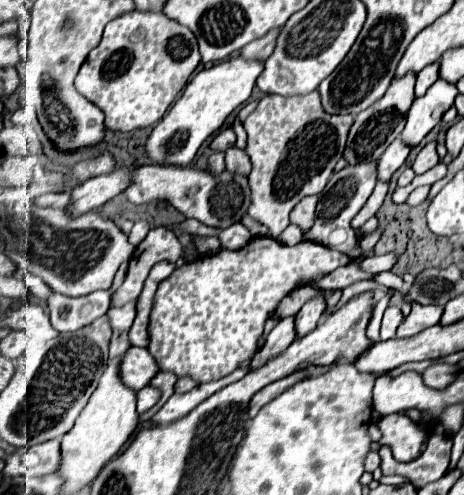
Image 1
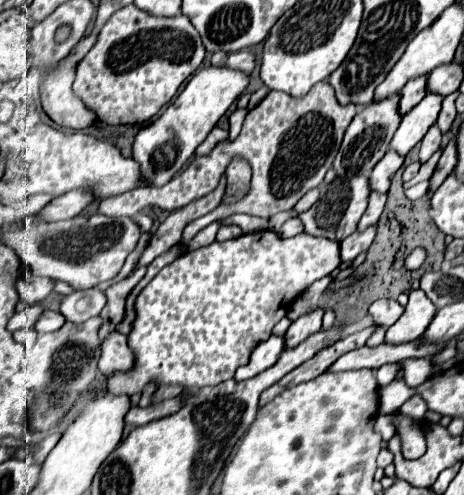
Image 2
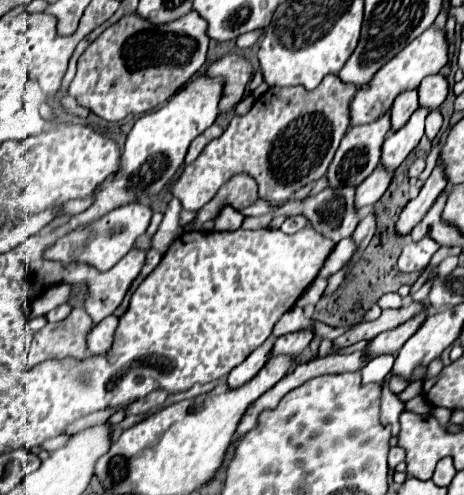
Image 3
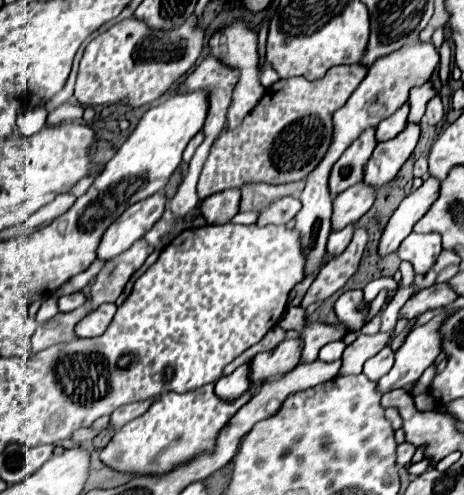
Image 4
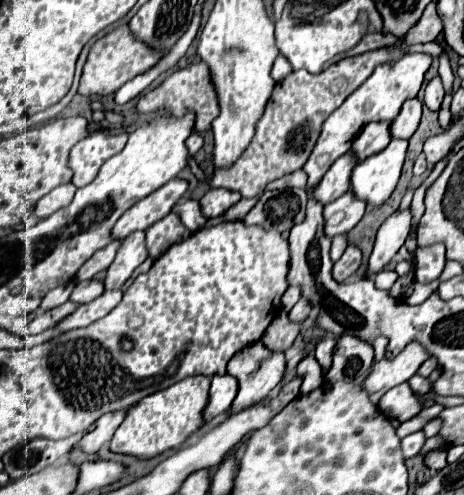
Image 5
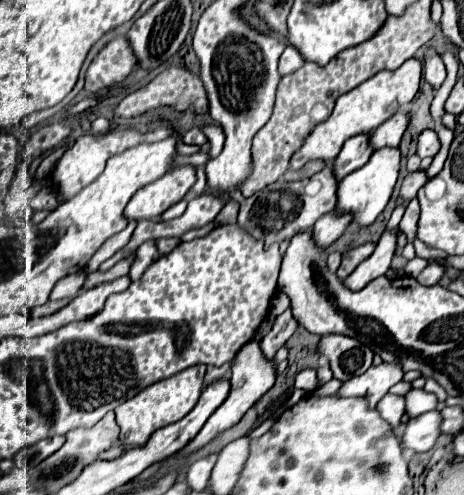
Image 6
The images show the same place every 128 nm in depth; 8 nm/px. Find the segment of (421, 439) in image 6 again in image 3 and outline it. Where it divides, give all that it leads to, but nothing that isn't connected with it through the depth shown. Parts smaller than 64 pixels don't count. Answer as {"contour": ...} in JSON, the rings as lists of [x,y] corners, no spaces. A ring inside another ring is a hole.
{"contour":[[[394,446],[390,448],[390,454],[388,454],[388,466],[394,470],[400,462],[404,462],[404,458],[406,458],[406,450],[400,446]]]}

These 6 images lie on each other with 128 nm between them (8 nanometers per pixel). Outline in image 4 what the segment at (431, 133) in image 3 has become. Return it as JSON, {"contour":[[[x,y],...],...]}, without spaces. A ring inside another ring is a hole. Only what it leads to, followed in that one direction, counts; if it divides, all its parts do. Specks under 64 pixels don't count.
{"contour":[[[436,94],[428,106],[426,106],[426,120],[428,124],[440,124],[442,122],[442,116],[444,116],[444,110],[442,110],[442,100],[440,100],[440,94]]]}

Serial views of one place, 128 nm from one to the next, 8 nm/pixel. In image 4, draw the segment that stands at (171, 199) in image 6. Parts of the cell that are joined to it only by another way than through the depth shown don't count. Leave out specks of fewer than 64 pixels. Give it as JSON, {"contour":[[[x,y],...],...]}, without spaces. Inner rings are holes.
{"contour":[[[158,192],[126,208],[126,212],[104,232],[98,248],[98,258],[110,260],[128,250],[136,240],[144,236],[144,232],[148,232],[148,228],[158,222],[158,218],[164,214],[166,202],[166,194]]]}

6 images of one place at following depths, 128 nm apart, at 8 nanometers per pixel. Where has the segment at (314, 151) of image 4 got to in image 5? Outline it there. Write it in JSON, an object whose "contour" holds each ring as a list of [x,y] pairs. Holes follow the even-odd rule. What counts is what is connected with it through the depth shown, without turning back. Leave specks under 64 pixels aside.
{"contour":[[[431,1],[422,18],[398,40],[394,46],[384,46],[378,50],[370,50],[352,58],[344,58],[320,74],[310,74],[308,70],[296,70],[284,80],[280,80],[272,92],[272,98],[256,126],[256,134],[248,146],[248,150],[236,160],[236,164],[228,170],[214,170],[210,176],[212,188],[228,188],[240,192],[242,198],[256,198],[264,192],[266,184],[284,174],[300,170],[308,160],[320,128],[324,120],[350,96],[372,72],[378,64],[394,64],[406,50],[414,44],[434,42],[436,36],[442,32],[442,20],[438,18],[436,3]]]}

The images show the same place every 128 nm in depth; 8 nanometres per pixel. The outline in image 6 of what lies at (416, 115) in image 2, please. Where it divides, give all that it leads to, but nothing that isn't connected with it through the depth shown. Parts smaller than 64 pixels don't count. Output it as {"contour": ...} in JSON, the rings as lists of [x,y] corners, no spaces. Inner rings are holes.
{"contour":[[[380,148],[376,150],[368,164],[358,168],[356,172],[350,172],[342,182],[338,182],[338,202],[336,212],[342,214],[354,214],[356,224],[360,228],[370,226],[386,208],[392,188],[398,180],[398,168],[400,168],[400,150],[398,148]]]}

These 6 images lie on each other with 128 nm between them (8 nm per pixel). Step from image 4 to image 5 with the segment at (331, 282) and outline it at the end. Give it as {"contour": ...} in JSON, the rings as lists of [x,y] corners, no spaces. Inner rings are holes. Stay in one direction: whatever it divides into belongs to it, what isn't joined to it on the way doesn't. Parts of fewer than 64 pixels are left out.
{"contour":[[[350,244],[350,246],[346,248],[346,252],[342,254],[342,258],[334,264],[332,276],[334,276],[336,280],[344,282],[348,276],[352,276],[352,274],[360,268],[360,264],[362,264],[362,252],[360,252],[360,248],[356,248],[356,246]],[[300,300],[300,302],[290,310],[288,318],[290,318],[290,322],[304,322],[304,320],[308,318],[308,314],[310,314],[310,308],[306,306],[304,300]]]}

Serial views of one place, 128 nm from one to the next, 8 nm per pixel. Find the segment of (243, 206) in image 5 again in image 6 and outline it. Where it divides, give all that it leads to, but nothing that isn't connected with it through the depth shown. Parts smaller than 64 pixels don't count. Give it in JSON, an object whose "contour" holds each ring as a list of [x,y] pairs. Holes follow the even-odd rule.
{"contour":[[[230,200],[230,202],[220,210],[220,214],[216,216],[214,224],[216,224],[216,226],[222,226],[222,224],[236,224],[236,216],[238,216],[238,202]]]}

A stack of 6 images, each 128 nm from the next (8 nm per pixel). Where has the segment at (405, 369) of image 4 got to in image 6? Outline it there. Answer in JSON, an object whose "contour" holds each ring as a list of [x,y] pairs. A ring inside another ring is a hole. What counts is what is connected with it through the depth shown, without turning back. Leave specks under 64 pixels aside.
{"contour":[[[386,364],[370,366],[362,376],[354,376],[342,384],[338,390],[338,396],[356,396],[366,398],[368,408],[376,408],[380,398],[402,380],[402,368],[400,364]]]}

